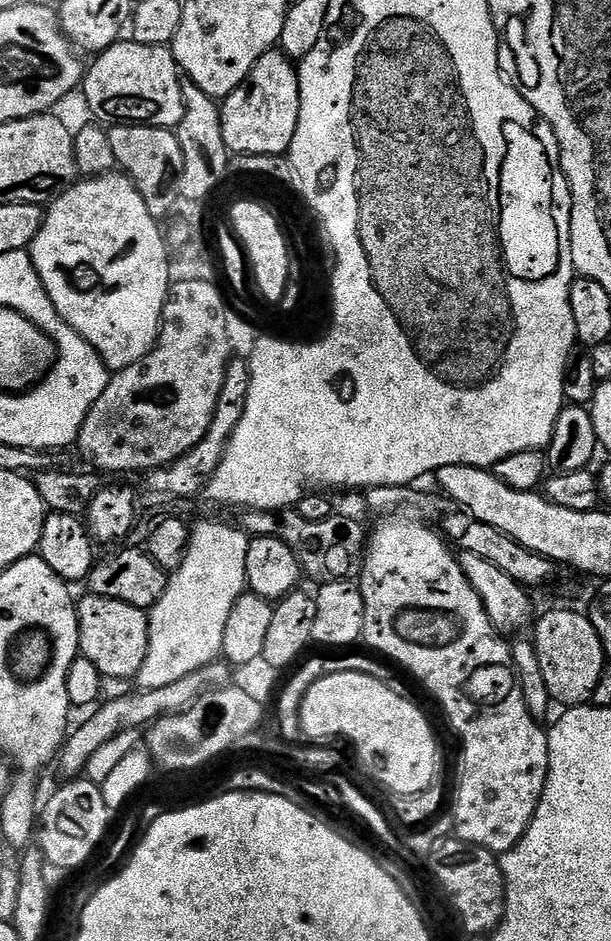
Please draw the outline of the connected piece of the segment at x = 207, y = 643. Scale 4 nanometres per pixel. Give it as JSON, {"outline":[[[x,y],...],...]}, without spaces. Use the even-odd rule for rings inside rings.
{"outline":[[[204,520],[191,529],[182,566],[169,575],[162,598],[148,612],[148,657],[134,678],[141,689],[170,686],[221,655],[226,618],[230,618],[236,599],[246,591],[249,539],[241,527],[231,528],[220,520]]]}

